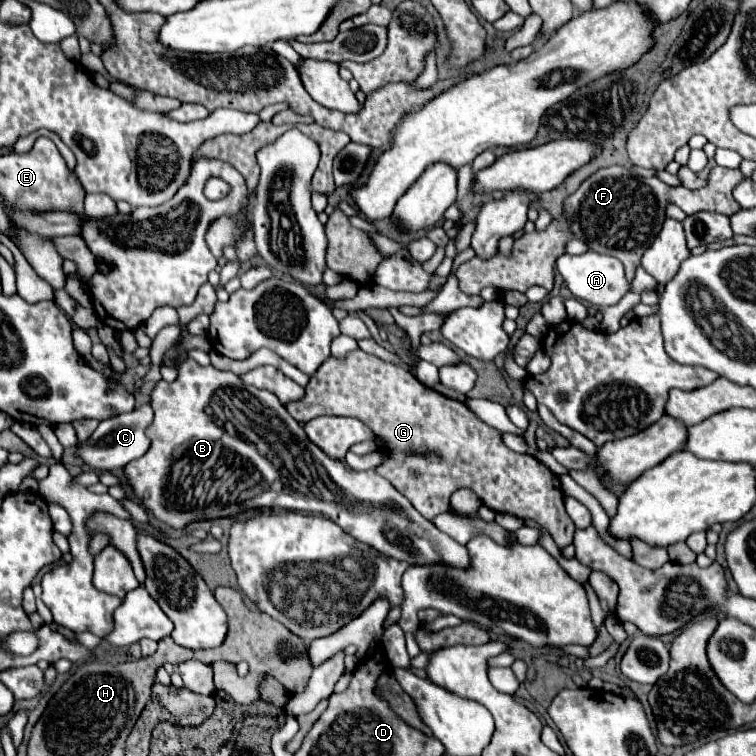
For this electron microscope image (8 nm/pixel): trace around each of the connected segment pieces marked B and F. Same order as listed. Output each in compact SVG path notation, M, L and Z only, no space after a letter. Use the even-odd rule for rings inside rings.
M184 359L184 363L180 365L180 371L178 371L178 377L176 381L172 383L166 383L166 381L158 381L156 383L156 389L152 391L152 409L154 409L154 421L150 425L150 429L146 429L146 433L150 433L150 439L152 439L152 445L150 449L144 453L144 457L132 461L130 465L126 465L126 475L134 487L134 493L144 501L144 507L154 515L158 517L160 521L172 525L174 529L182 529L184 525L192 523L192 521L198 521L198 519L218 519L218 517L230 517L230 515L236 515L240 511L246 511L246 509L252 509L252 507L284 507L284 509L290 509L290 511L312 511L312 513L322 513L326 515L328 519L336 521L348 535L352 535L354 539L366 543L368 547L376 549L378 553L386 555L386 557L392 557L392 559L398 559L398 561L406 561L410 565L436 565L436 563L446 563L448 567L454 567L454 569L468 569L470 567L470 555L468 555L468 549L464 545L460 545L458 541L454 541L452 537L448 537L446 533L442 533L432 521L424 519L412 505L410 501L390 483L386 481L384 477L380 477L374 469L368 469L368 471L350 471L346 469L346 465L342 461L334 461L334 459L328 459L326 453L322 453L304 433L304 429L290 417L290 413L284 409L284 405L278 401L278 397L274 397L274 393L270 391L260 391L252 385L246 385L242 383L242 379L234 373L228 373L228 371L220 371L220 369L214 369L212 365L210 367L202 367L198 365L194 359ZM230 413L240 413L240 427L232 427L232 431L240 431L240 435L230 435L222 425L218 425L214 421L212 415L230 415Z
M610 165L610 167L604 167L604 169L596 171L594 175L590 175L570 197L566 197L562 211L564 211L564 217L566 217L568 227L574 233L574 237L580 239L580 241L584 241L590 251L618 257L622 261L622 265L624 265L626 279L632 281L634 279L634 271L636 271L636 267L640 263L642 253L652 245L654 237L662 229L662 221L666 219L666 205L670 201L676 203L686 215L692 215L692 213L698 213L698 211L714 211L714 213L722 213L722 215L736 213L740 209L740 205L734 201L732 189L738 183L738 177L740 177L740 171L738 169L714 167L712 173L710 173L710 179L708 179L708 187L690 191L686 187L668 187L658 177L644 179L644 177L636 175L632 169L628 169L624 165Z

